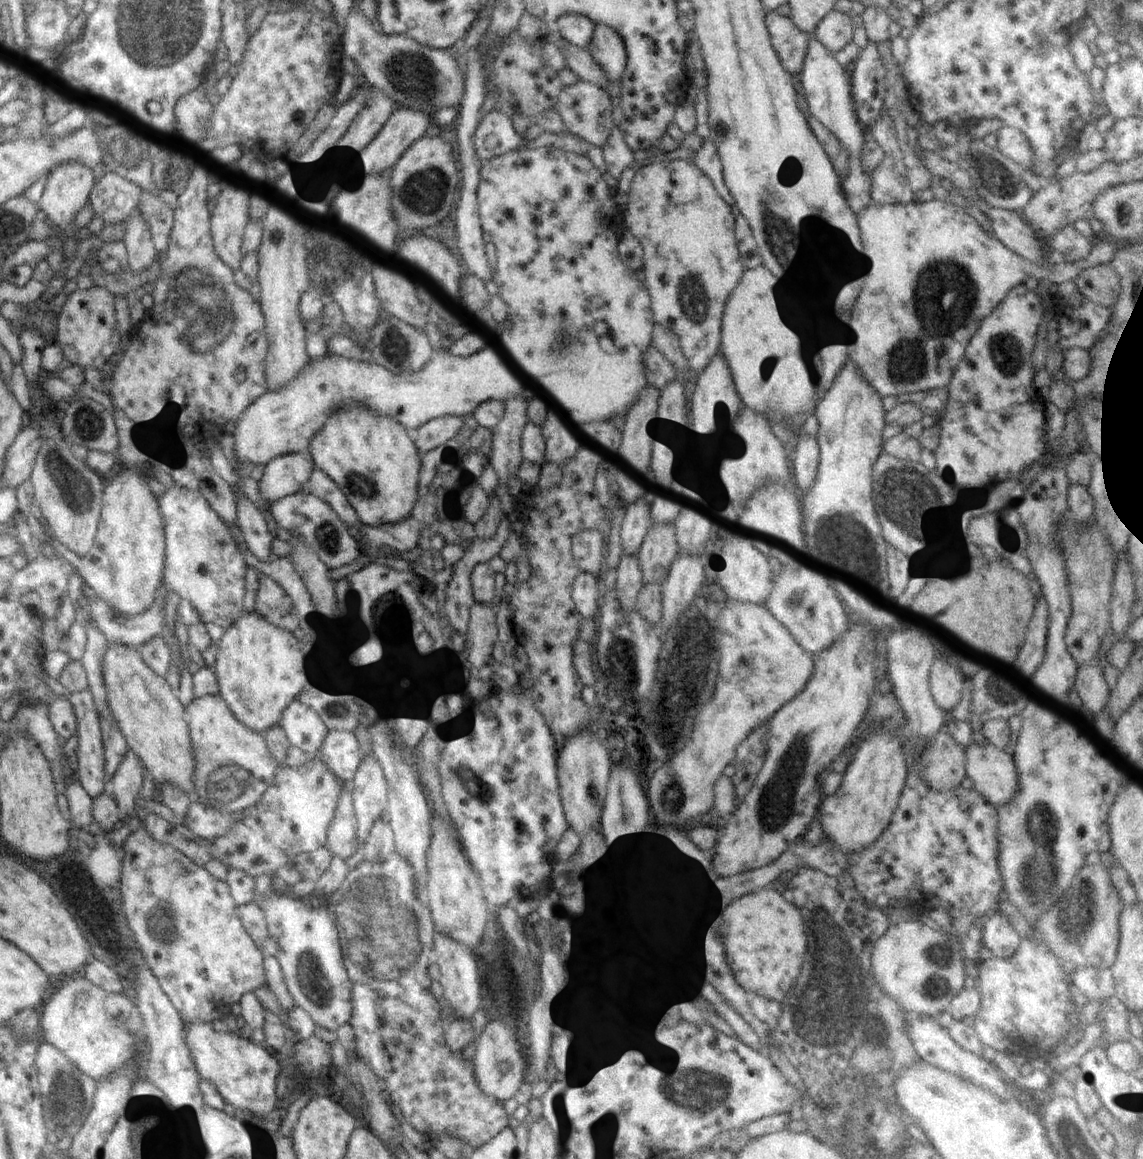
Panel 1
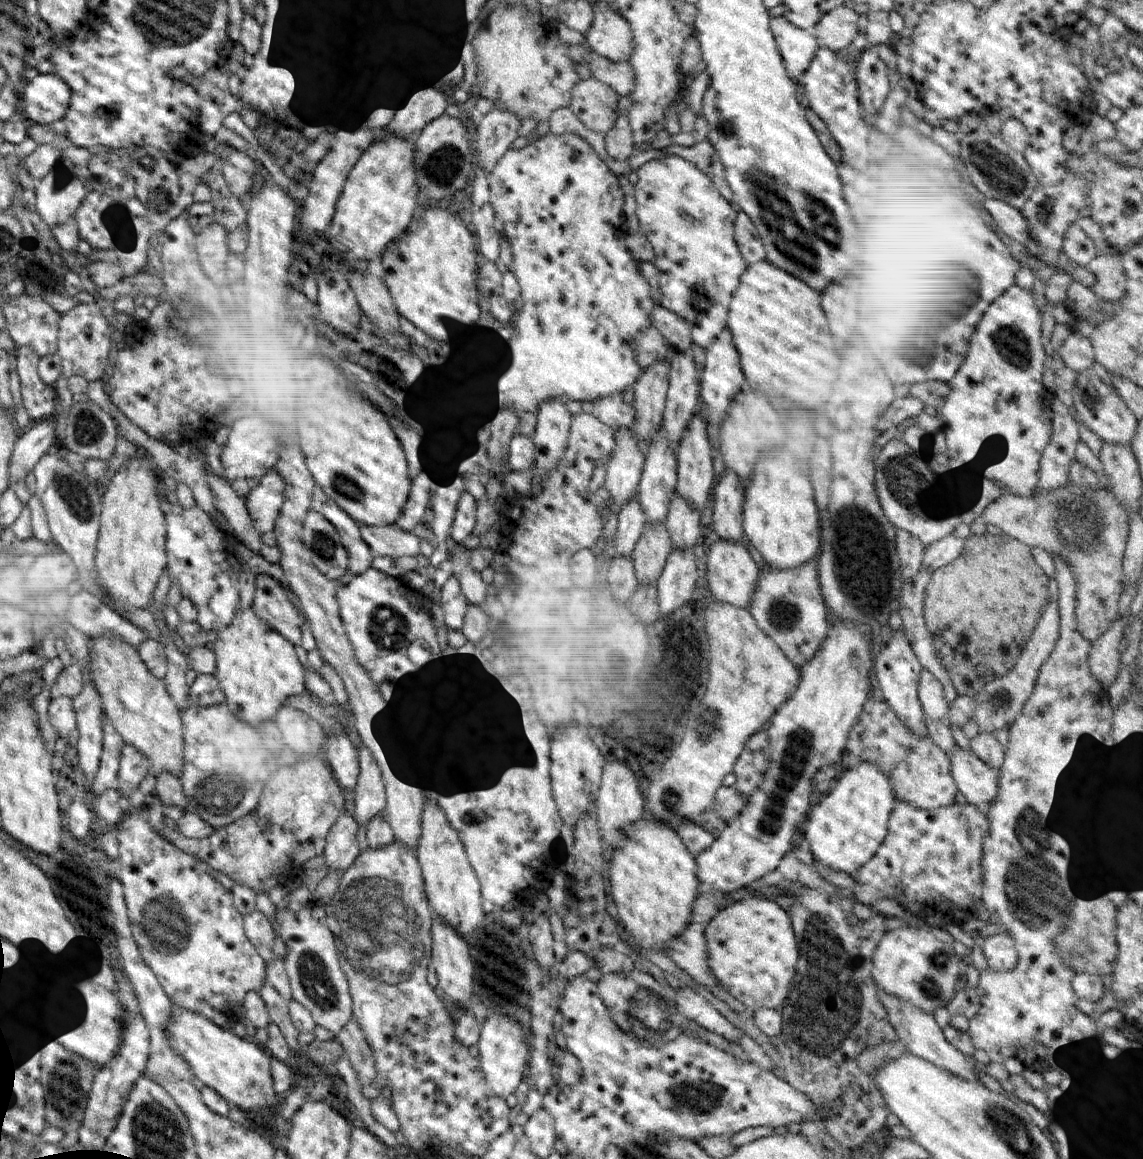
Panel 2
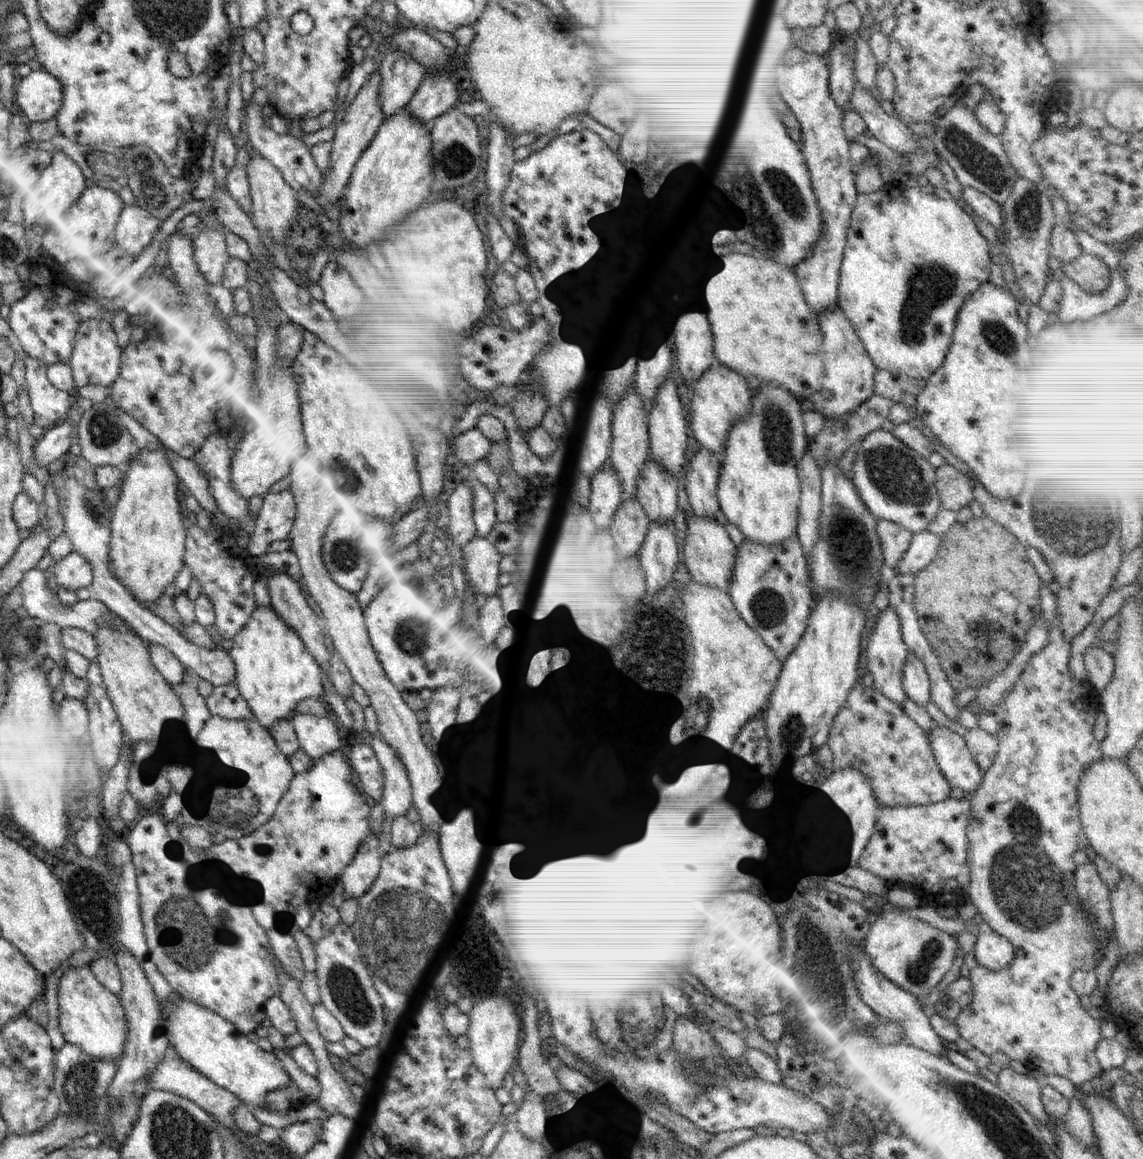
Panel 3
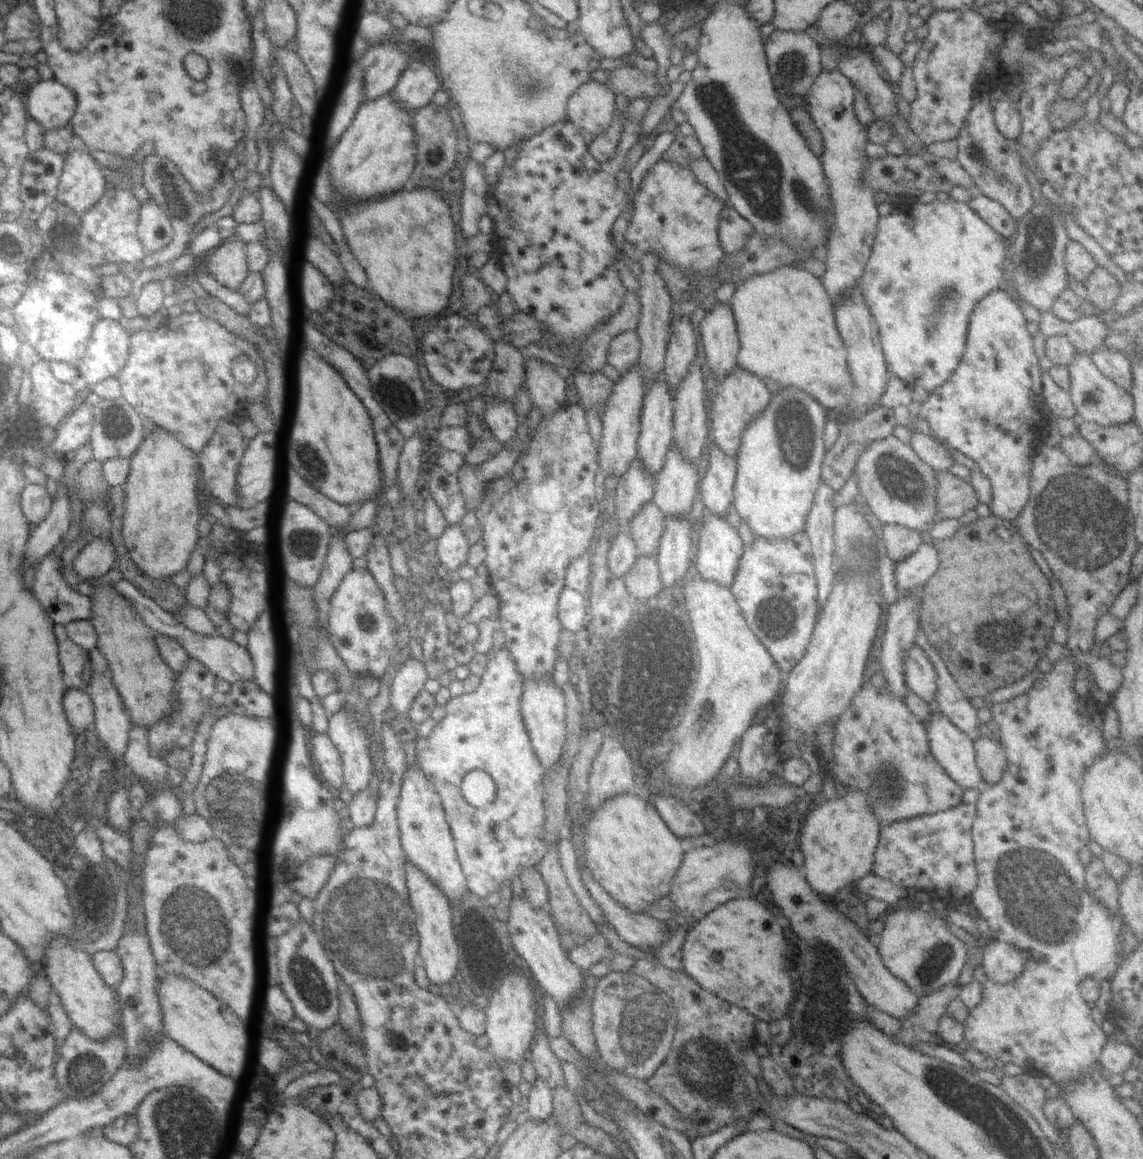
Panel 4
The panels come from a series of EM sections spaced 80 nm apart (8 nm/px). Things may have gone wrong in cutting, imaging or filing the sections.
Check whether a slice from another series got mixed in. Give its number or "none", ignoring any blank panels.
none

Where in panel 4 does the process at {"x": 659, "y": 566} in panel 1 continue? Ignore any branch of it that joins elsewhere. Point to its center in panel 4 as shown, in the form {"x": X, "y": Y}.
{"x": 646, "y": 528}

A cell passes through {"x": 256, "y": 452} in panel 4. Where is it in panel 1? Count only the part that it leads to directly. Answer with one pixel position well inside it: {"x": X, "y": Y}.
{"x": 573, "y": 355}

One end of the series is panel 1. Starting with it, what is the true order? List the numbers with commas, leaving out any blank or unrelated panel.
1, 2, 3, 4

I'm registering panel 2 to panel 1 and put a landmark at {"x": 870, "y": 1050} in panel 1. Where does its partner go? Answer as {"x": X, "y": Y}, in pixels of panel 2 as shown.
{"x": 866, "y": 1057}

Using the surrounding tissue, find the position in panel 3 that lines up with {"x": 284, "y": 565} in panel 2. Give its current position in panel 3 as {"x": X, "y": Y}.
{"x": 301, "y": 574}

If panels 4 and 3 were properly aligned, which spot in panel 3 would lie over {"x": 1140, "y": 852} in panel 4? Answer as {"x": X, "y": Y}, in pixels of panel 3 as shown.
{"x": 1134, "y": 846}

